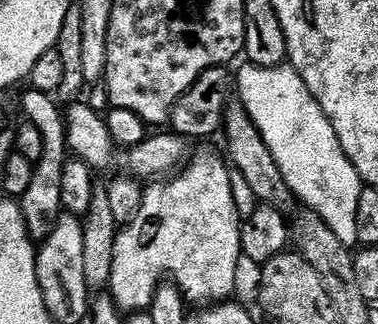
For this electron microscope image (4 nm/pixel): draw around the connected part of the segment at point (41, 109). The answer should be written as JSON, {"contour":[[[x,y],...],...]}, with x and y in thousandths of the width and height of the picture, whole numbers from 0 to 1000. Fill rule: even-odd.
{"contour":[[[101,278],[74,281],[58,327],[71,358],[71,373],[95,386],[114,426],[111,488],[95,506],[90,552],[53,633],[63,651],[63,679],[71,685],[74,716],[87,744],[111,747],[143,710],[143,698],[167,664],[164,617],[164,540],[172,500],[180,491],[177,392],[167,343],[156,340],[146,315],[116,284]]]}

